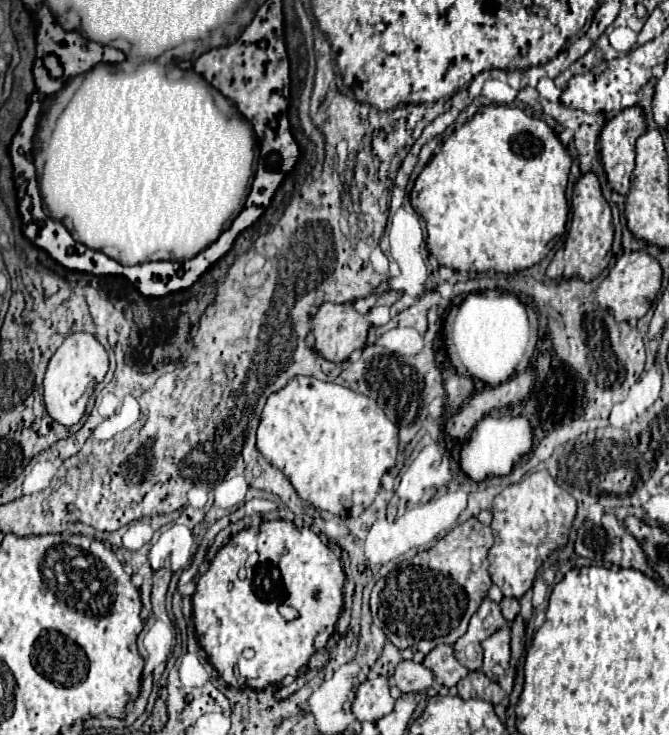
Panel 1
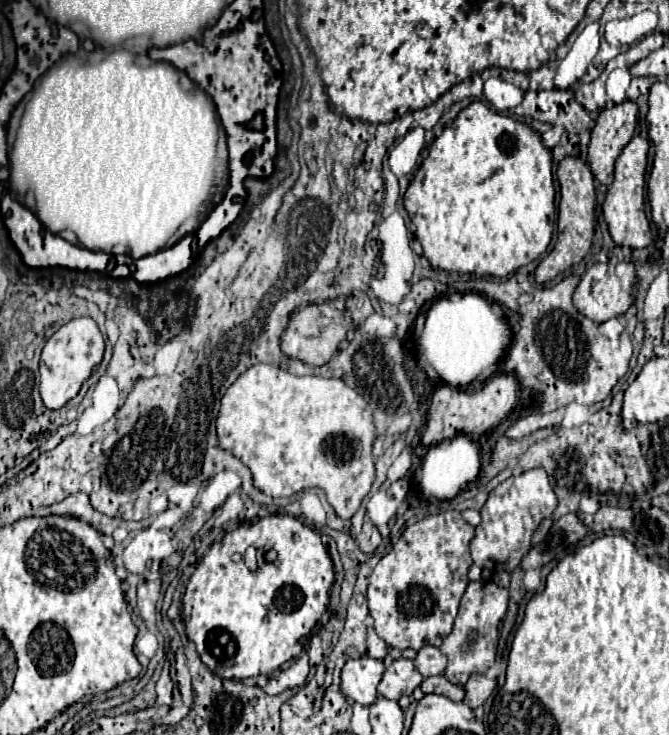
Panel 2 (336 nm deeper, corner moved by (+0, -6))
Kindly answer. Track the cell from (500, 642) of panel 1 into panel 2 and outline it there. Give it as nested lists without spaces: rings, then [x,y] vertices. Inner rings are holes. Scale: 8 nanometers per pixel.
[[[472,674],[470,680],[464,686],[464,692],[466,692],[464,702],[472,710],[476,710],[478,706],[482,706],[486,702],[486,698],[492,694],[494,688],[496,688],[496,680],[490,680],[490,678],[482,676],[482,674]]]

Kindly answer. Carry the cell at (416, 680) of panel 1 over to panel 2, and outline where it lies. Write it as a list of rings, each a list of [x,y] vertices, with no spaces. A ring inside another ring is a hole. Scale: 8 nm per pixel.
[[[400,658],[386,668],[378,684],[378,694],[390,700],[398,700],[400,696],[412,696],[412,690],[420,686],[420,682],[422,682],[422,676],[416,670],[414,662]]]

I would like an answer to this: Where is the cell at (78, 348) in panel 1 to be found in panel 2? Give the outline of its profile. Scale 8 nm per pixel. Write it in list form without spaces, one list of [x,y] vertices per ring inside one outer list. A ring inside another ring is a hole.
[[[74,318],[60,326],[54,336],[46,342],[40,356],[40,396],[50,410],[62,408],[70,398],[74,398],[82,382],[100,366],[104,354],[104,338],[98,324],[88,318]]]

